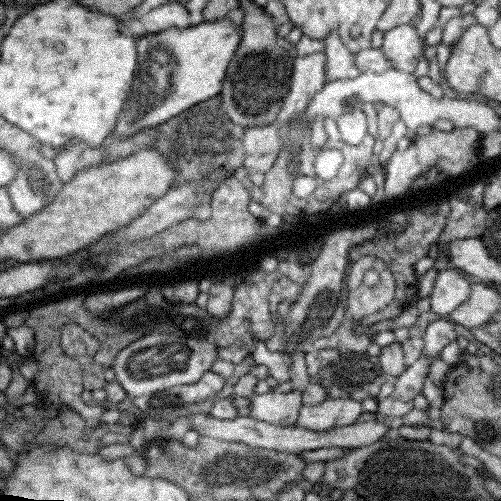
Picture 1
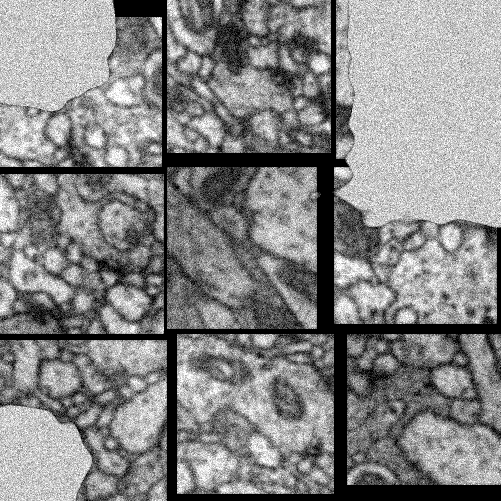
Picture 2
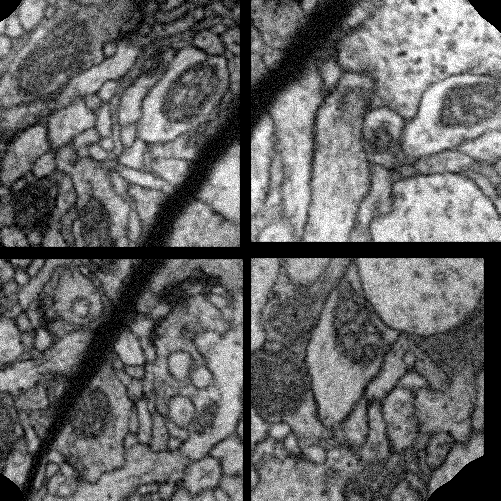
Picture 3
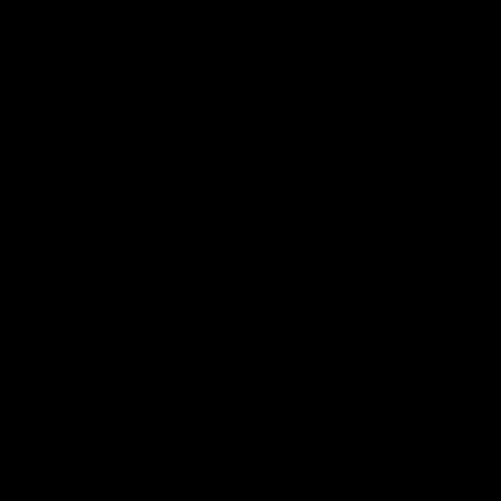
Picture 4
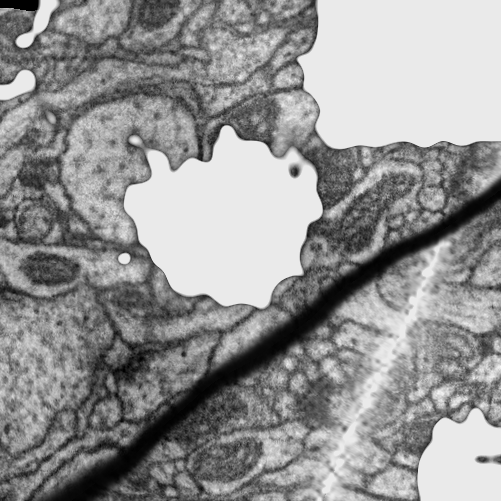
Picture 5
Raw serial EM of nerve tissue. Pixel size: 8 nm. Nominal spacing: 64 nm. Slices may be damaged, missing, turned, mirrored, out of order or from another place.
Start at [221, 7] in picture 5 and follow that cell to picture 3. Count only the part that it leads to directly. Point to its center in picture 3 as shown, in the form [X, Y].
[438, 446]

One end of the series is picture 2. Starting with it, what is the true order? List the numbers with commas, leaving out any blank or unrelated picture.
2, 1, 3, 5

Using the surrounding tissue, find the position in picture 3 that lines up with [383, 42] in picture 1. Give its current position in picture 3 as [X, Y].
[211, 490]

